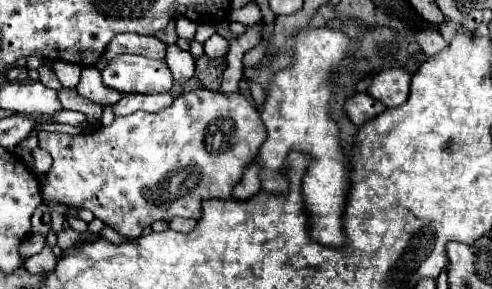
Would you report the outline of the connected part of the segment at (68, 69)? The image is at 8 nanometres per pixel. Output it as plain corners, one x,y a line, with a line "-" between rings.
54,61
54,63
52,63
52,71
56,73
58,81
60,81
64,87
74,89
74,87
78,85
78,81
80,81
80,71
82,71
82,67
70,65
70,63
66,63
66,61

